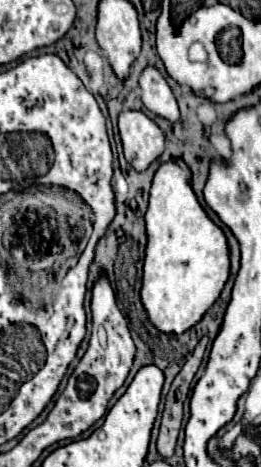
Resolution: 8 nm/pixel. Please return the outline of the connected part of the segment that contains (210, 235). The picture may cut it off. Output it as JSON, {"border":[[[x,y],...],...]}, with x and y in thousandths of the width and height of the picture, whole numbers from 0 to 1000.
{"border":[[[701,340],[617,349],[586,379],[563,478],[540,645],[586,696],[625,713],[701,713],[831,645],[877,597],[877,533],[854,495],[793,465],[732,405],[732,366]]]}

